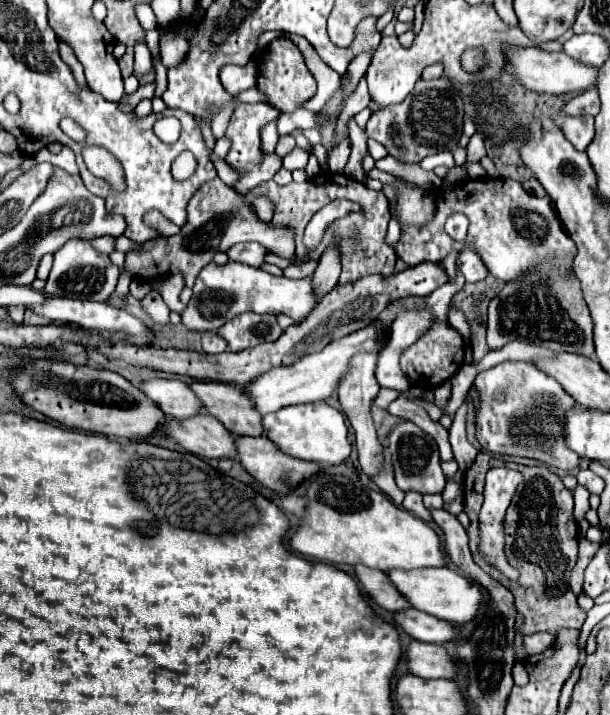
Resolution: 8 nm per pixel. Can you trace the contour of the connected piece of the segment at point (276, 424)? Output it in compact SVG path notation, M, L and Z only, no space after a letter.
M325 402L297 404L297 406L287 406L283 410L277 410L273 414L265 414L263 426L265 426L265 436L269 440L273 440L283 452L301 460L311 460L319 464L341 464L351 454L345 416Z

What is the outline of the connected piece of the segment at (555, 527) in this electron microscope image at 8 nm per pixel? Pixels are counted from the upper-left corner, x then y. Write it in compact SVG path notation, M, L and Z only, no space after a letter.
M519 466L519 470L523 474L523 482L519 484L513 502L509 504L505 520L505 534L507 534L505 554L511 566L519 570L519 578L505 580L505 586L513 592L515 606L525 616L523 634L535 632L557 634L561 628L579 630L587 618L587 612L577 604L577 598L569 586L569 576L577 562L577 534L579 534L577 522L573 518L573 494L563 486L561 478L545 466Z

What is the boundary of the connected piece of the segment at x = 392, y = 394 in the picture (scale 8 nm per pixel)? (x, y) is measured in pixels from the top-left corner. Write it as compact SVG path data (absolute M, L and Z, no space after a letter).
M381 388L381 390L379 390L379 396L375 398L375 404L377 404L379 408L387 408L387 404L389 404L389 402L393 402L397 396L399 396L399 392L397 392L397 390Z

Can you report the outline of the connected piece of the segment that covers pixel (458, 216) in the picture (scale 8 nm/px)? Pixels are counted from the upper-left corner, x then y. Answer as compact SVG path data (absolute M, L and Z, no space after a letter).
M453 212L449 214L447 222L445 222L445 230L449 236L453 236L457 242L463 242L465 236L467 236L467 226L469 226L469 220L465 214L461 212Z

